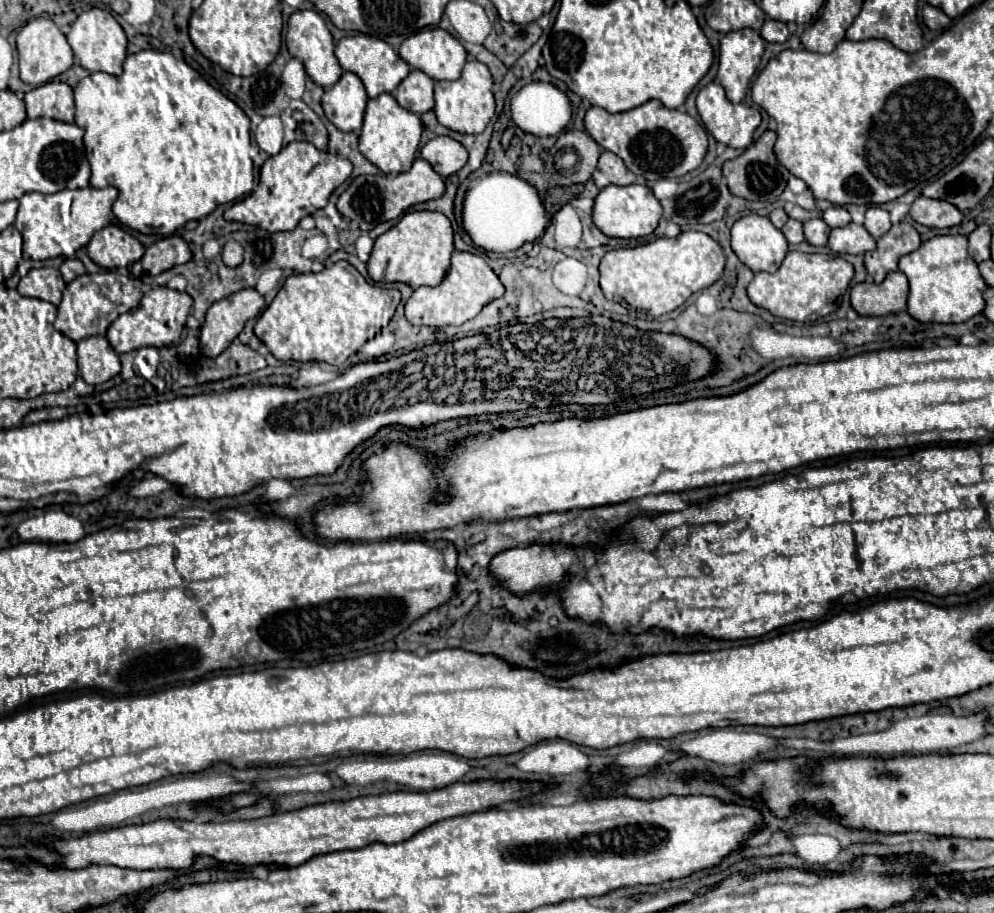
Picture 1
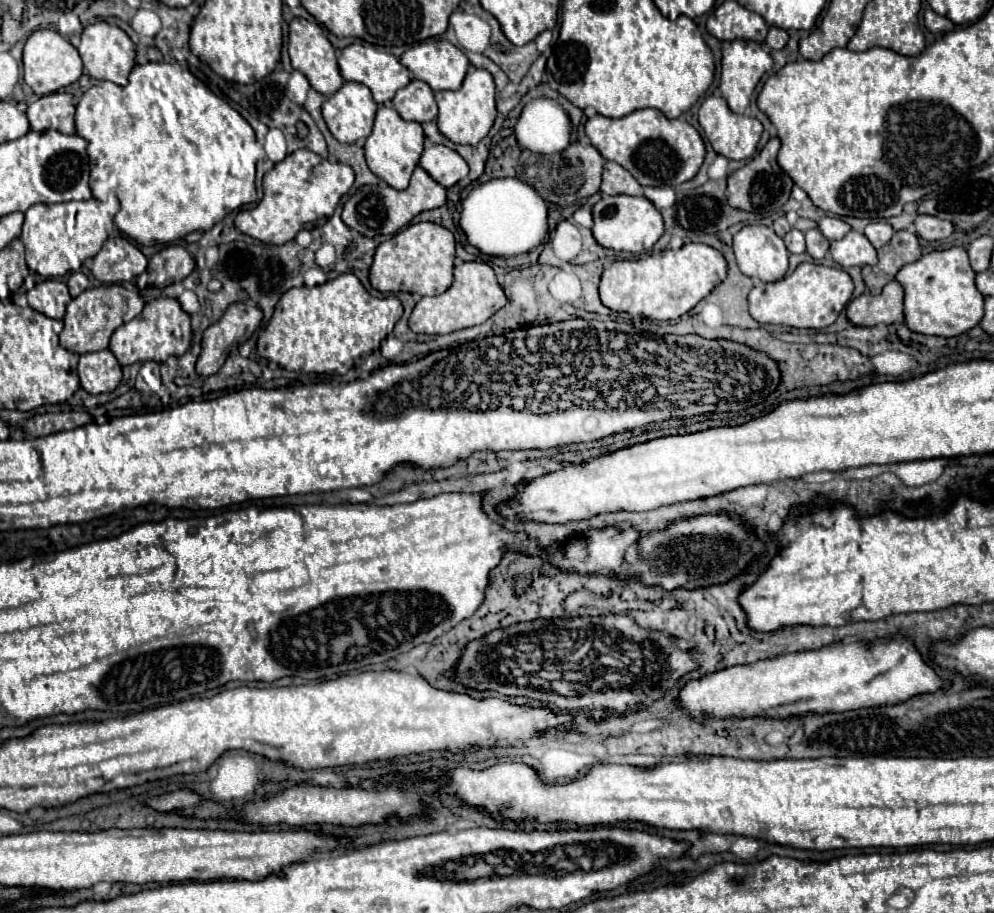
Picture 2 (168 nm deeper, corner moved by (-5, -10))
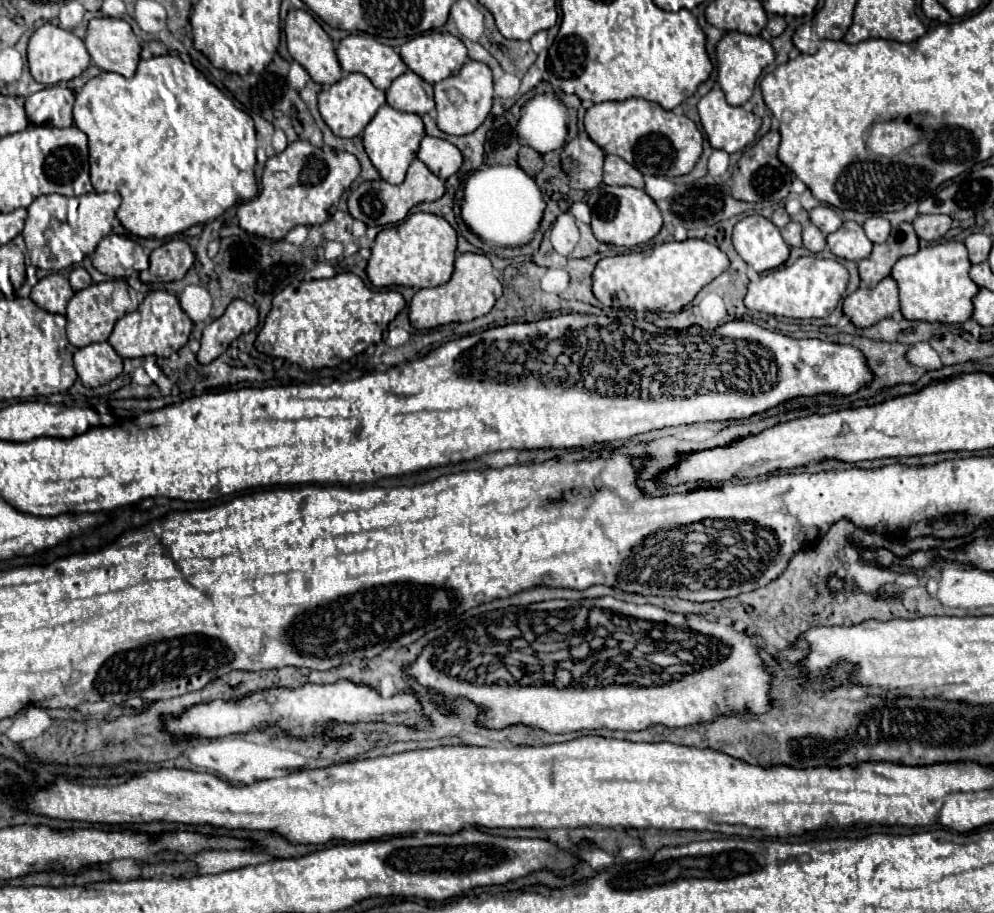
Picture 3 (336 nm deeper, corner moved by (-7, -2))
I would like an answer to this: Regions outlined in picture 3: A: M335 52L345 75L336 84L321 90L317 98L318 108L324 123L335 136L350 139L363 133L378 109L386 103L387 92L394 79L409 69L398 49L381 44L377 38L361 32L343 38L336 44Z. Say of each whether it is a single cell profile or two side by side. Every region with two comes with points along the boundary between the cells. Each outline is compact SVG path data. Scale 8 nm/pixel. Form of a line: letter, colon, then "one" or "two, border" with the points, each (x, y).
A: two, border (345, 73), (363, 73), (377, 87), (386, 92)

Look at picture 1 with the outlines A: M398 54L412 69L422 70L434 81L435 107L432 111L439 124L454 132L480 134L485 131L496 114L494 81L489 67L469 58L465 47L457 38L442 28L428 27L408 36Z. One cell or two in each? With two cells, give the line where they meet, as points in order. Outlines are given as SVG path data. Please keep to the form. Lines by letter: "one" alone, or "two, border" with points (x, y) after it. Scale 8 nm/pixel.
A: two, border (468, 57), (457, 79), (434, 81)

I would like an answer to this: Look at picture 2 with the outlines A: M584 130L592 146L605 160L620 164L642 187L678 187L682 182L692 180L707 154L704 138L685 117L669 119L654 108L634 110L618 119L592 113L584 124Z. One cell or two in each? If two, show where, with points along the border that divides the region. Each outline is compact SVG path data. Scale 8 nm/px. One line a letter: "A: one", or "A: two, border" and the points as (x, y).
A: one

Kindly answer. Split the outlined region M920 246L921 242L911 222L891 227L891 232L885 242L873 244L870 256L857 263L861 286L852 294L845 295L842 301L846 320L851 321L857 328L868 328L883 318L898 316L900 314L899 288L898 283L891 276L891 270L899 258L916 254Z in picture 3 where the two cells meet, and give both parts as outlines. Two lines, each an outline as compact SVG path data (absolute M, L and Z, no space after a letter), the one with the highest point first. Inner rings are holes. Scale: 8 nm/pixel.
M911 222L891 227L888 239L883 243L873 244L870 256L858 261L861 283L867 288L876 287L880 281L891 275L899 258L916 254L920 246L921 242Z
M888 275L874 288L861 284L852 294L845 295L842 303L846 320L857 328L868 328L883 318L900 314L898 283Z

